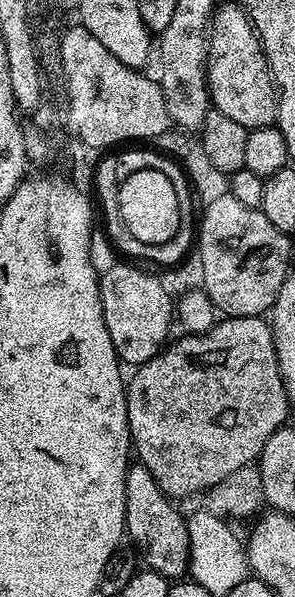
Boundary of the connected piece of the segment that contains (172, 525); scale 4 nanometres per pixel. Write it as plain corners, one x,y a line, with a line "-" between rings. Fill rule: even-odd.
139,463
129,464
126,475
126,519
124,528
127,540
134,546
139,560
158,575
180,579
188,573
190,547
185,514
175,509
173,502
158,487
154,475

